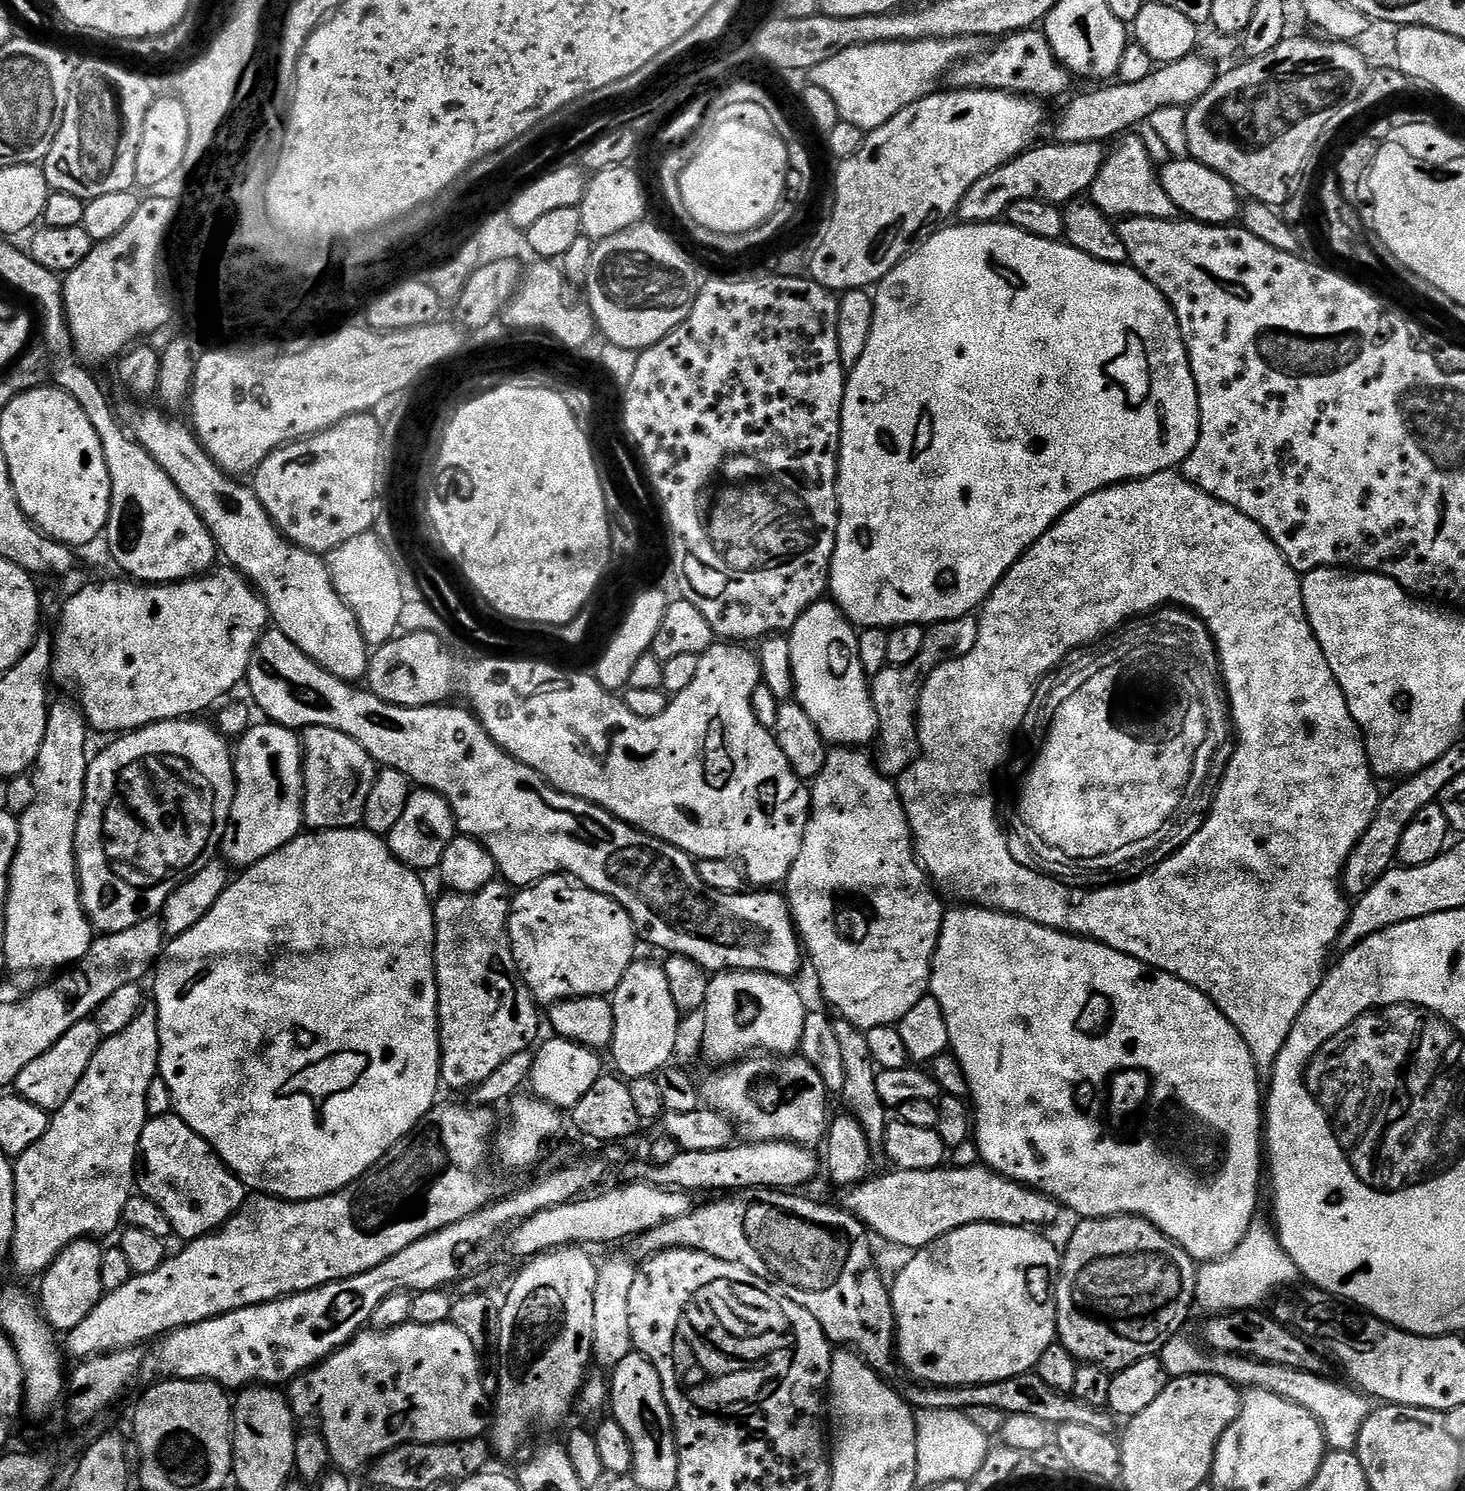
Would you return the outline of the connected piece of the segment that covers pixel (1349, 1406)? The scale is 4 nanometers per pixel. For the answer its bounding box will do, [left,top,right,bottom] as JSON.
[1158,1334,1370,1452]

